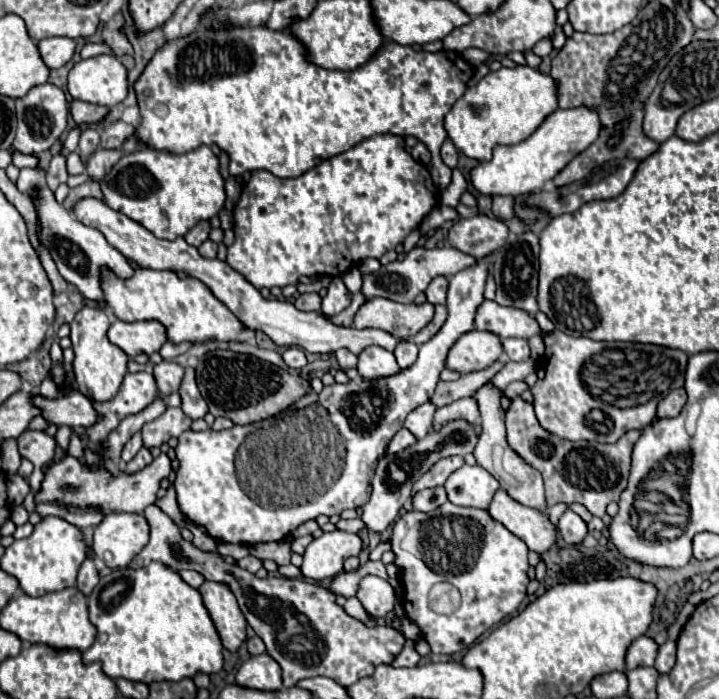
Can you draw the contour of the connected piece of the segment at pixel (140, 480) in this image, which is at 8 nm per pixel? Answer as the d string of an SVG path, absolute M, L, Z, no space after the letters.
M160 454L154 458L152 464L148 464L142 472L136 472L134 476L110 476L106 470L90 472L90 468L82 466L76 458L66 456L62 462L54 464L42 482L42 490L36 496L36 502L60 502L60 504L74 504L74 506L100 506L102 512L134 512L142 514L150 504L156 502L156 492L160 488L160 482L170 476L170 458L166 454Z

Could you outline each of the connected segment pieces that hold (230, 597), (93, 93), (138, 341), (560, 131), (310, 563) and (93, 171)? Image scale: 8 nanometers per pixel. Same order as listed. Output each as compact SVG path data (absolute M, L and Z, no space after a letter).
M204 582L198 592L220 634L224 648L236 652L238 646L246 640L246 620L234 600L234 594L218 582Z
M112 54L82 60L68 74L68 92L74 100L112 108L128 94L126 68Z
M114 320L108 328L108 340L122 348L130 358L136 354L154 354L166 342L166 332L162 332L162 324L128 324L122 320Z
M576 106L568 110L554 110L538 130L528 136L524 142L514 146L496 146L490 162L482 162L472 170L472 184L478 192L488 196L522 196L536 190L552 180L570 160L574 160L580 152L584 152L602 130L602 122L596 108Z
M334 530L324 532L320 538L312 540L304 552L304 562L300 566L302 574L312 580L334 578L342 572L342 564L350 556L358 556L362 550L362 538L352 532Z
M98 148L98 152L94 152L94 156L88 160L86 164L86 172L92 180L100 182L106 178L106 174L112 170L112 166L124 156L124 152L110 152L104 148Z

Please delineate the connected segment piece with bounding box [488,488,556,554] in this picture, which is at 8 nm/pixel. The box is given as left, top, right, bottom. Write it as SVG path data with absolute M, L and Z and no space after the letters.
M502 488L494 494L488 512L494 520L502 522L514 536L518 536L530 550L538 554L546 552L556 540L554 526L542 512L518 504Z

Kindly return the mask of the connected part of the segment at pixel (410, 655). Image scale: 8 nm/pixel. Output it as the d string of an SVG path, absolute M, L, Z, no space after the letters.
M406 638L404 648L402 648L402 652L394 658L392 666L394 666L394 668L404 668L404 666L416 666L418 662L420 662L420 654L418 654L416 648L414 648L414 640Z

